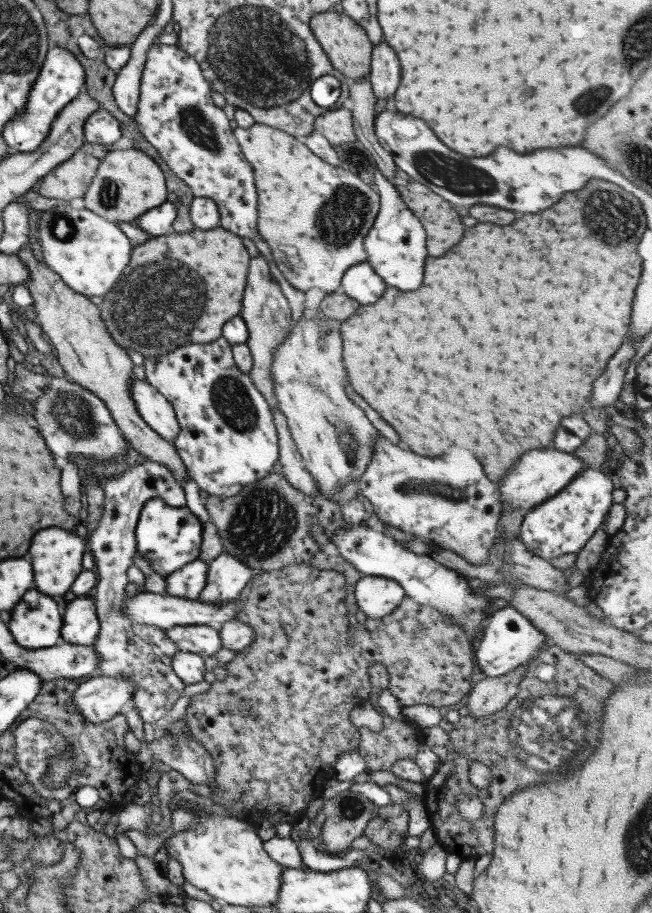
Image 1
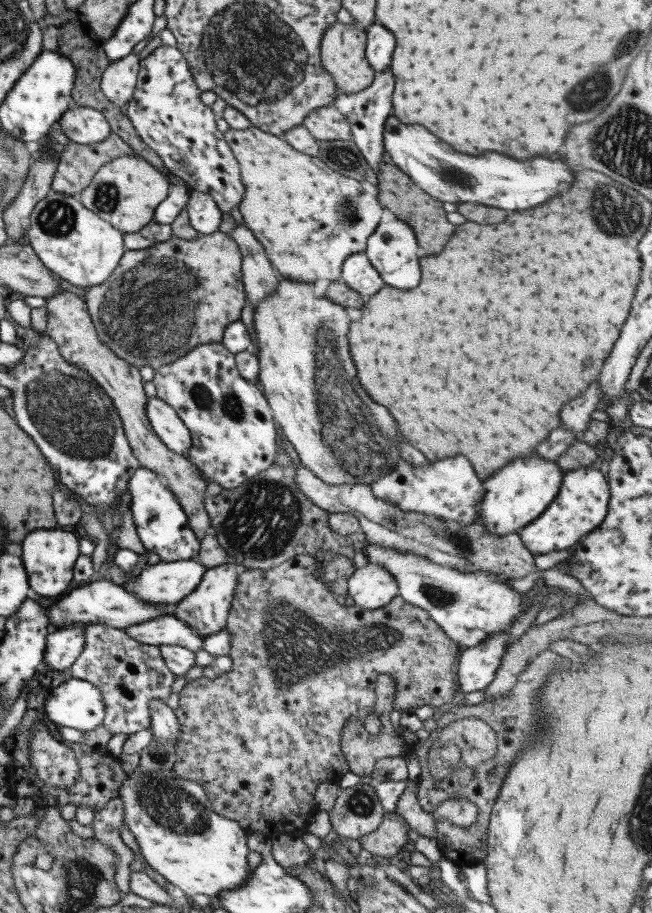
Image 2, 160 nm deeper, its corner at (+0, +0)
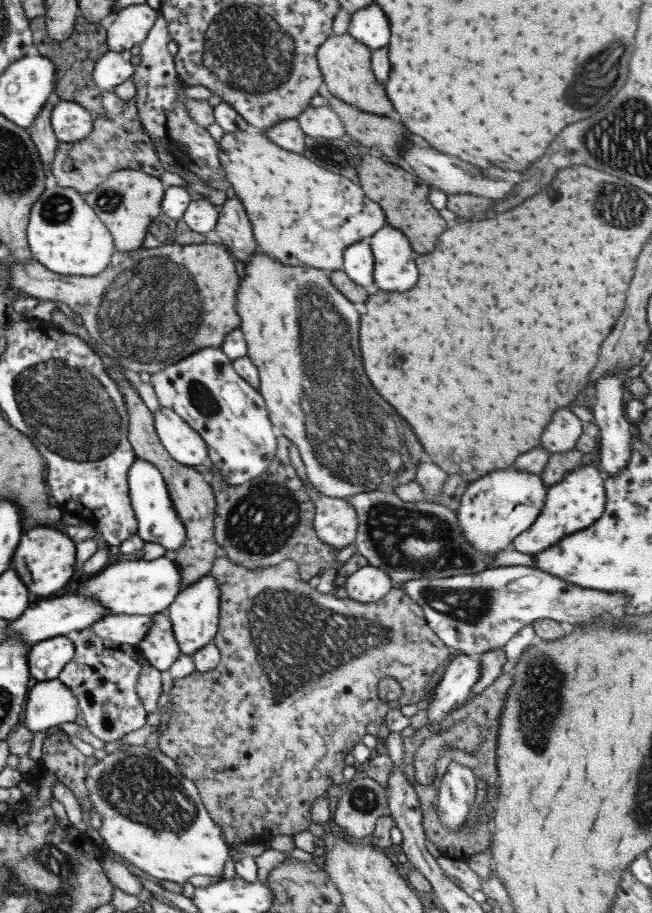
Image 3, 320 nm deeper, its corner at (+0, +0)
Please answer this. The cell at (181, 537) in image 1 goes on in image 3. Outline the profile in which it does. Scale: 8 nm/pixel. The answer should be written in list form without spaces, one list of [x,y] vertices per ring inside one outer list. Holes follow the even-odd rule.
[[[136,459],[129,468],[127,482],[129,498],[137,518],[137,534],[145,542],[156,542],[166,550],[167,554],[180,550],[185,539],[185,526],[174,510],[168,488],[161,472],[150,462]]]

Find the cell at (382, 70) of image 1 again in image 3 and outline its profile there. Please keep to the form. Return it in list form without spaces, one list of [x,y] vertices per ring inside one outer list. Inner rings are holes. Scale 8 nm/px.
[[[375,2],[351,14],[347,33],[370,51],[378,50],[390,42],[390,24],[382,8]]]

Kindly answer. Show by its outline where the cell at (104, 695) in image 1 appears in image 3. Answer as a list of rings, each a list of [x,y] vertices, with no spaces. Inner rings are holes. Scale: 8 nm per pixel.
[[[57,678],[36,683],[28,692],[24,724],[30,732],[39,734],[63,722],[75,722],[78,699]]]

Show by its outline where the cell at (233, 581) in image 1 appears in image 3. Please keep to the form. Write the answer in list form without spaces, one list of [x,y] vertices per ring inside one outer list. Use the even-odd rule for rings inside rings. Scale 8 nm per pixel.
[[[208,574],[179,592],[166,614],[182,655],[193,655],[216,636],[219,623],[220,593],[216,579]]]

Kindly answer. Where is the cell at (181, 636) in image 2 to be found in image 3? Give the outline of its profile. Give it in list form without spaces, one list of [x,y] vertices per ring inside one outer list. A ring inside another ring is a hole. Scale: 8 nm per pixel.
[[[106,615],[87,626],[100,638],[112,643],[137,645],[151,627],[151,616],[144,615]]]

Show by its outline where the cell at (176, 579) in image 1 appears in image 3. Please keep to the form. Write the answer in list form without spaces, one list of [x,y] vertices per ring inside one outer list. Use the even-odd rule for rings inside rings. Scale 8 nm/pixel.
[[[166,555],[150,562],[134,557],[124,559],[122,562],[116,561],[81,581],[77,592],[83,592],[85,596],[91,594],[103,606],[103,610],[106,610],[106,615],[152,616],[166,612],[182,588],[184,586],[181,584],[180,569],[174,560]]]

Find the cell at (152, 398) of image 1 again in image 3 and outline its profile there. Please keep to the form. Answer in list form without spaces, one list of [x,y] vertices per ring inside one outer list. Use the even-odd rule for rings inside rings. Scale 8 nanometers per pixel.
[[[166,407],[156,411],[153,416],[156,434],[174,461],[192,467],[206,461],[208,448],[204,440],[184,419]]]

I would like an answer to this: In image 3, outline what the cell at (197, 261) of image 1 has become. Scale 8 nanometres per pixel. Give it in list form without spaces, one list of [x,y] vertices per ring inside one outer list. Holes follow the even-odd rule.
[[[175,242],[174,244],[159,246],[158,248],[139,248],[138,250],[131,250],[131,252],[116,251],[111,256],[106,268],[100,274],[94,276],[58,274],[48,270],[33,257],[25,260],[25,262],[7,263],[7,270],[9,271],[10,279],[6,283],[5,288],[15,287],[22,293],[28,294],[29,297],[67,304],[75,314],[79,314],[82,317],[90,338],[96,342],[98,347],[108,356],[115,358],[120,365],[130,370],[133,374],[148,372],[152,375],[167,366],[173,365],[175,362],[180,362],[183,358],[194,354],[202,348],[221,348],[226,335],[238,329],[241,325],[241,320],[237,313],[237,290],[241,279],[238,272],[236,272],[236,264],[234,264],[234,260],[230,256],[230,251],[223,243],[180,245]]]

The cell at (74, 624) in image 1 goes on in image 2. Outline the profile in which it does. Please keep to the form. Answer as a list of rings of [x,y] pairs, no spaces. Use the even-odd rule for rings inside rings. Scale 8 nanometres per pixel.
[[[81,624],[59,626],[47,634],[46,648],[40,672],[48,672],[44,666],[51,670],[66,670],[83,651],[85,643],[85,627]]]

